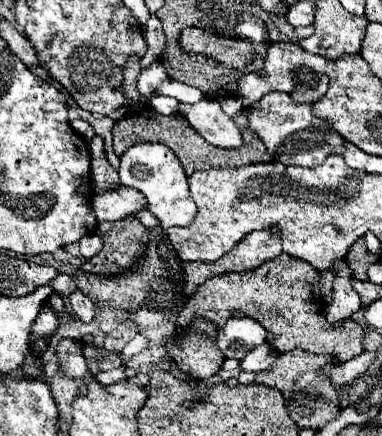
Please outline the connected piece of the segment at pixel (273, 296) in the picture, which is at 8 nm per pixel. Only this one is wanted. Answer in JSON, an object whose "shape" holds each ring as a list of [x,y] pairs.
{"shape":[[[279,254],[277,258],[263,262],[257,270],[251,270],[251,272],[221,274],[221,276],[209,278],[205,284],[201,284],[197,288],[197,292],[187,300],[185,308],[179,312],[179,318],[175,324],[175,334],[181,334],[189,326],[191,318],[195,318],[195,316],[207,318],[221,328],[229,320],[231,312],[243,312],[245,316],[259,320],[259,324],[263,324],[263,328],[267,330],[267,342],[281,354],[285,354],[293,348],[299,348],[299,350],[305,350],[311,354],[329,354],[329,356],[335,356],[339,362],[347,362],[353,356],[357,356],[359,352],[363,352],[363,328],[359,324],[355,324],[353,320],[343,324],[343,328],[331,328],[327,324],[327,320],[323,316],[323,300],[317,294],[319,278],[321,278],[319,270],[315,270],[305,260],[291,258],[289,254]]]}

